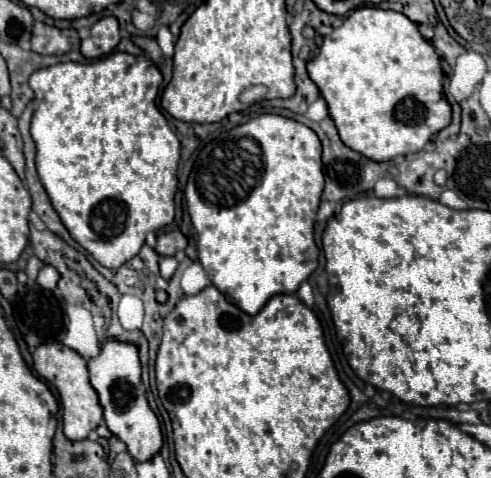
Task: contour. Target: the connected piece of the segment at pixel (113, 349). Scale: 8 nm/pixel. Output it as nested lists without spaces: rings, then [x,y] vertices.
[[[106,341],[100,349],[100,355],[88,361],[90,383],[98,393],[100,405],[104,409],[104,421],[108,429],[126,443],[128,453],[136,461],[150,461],[162,447],[162,433],[156,415],[152,413],[142,383],[140,383],[140,361],[138,349],[130,343]]]

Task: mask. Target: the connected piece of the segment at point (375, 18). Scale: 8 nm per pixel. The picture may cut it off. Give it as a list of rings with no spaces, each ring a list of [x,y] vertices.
[[[360,7],[360,9],[356,9],[340,27],[336,27],[330,35],[324,37],[324,41],[322,41],[322,45],[318,49],[318,55],[312,57],[306,63],[306,69],[308,69],[308,77],[318,85],[322,99],[328,103],[330,117],[336,123],[336,129],[338,129],[338,135],[340,135],[342,143],[346,147],[362,153],[364,157],[368,157],[372,161],[390,161],[390,159],[394,159],[398,155],[416,153],[416,151],[420,151],[432,139],[434,133],[438,133],[440,129],[444,129],[450,123],[450,105],[442,97],[442,67],[440,67],[440,57],[436,55],[436,51],[430,45],[430,41],[426,41],[420,35],[418,25],[412,23],[408,17],[404,17],[398,11],[384,11],[384,9],[378,9],[378,7]]]

